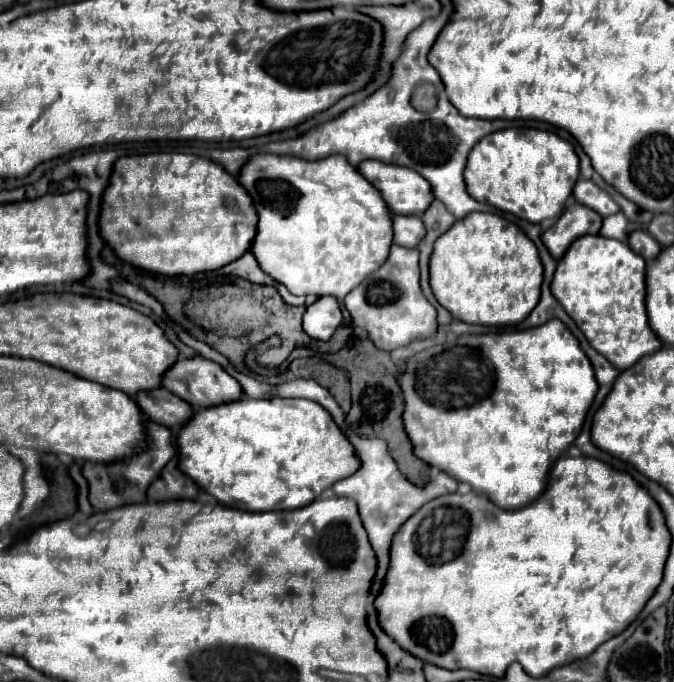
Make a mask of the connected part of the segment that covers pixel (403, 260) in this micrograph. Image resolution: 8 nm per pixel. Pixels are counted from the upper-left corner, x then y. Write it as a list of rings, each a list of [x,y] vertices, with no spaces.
[[[393,244],[385,264],[345,296],[345,308],[351,314],[353,326],[365,328],[371,342],[385,352],[407,346],[437,330],[437,312],[419,288],[419,252],[415,248]]]

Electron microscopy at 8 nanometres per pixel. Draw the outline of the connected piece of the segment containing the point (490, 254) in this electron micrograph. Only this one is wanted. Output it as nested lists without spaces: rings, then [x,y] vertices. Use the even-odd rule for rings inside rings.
[[[471,212],[457,220],[445,234],[435,240],[429,262],[429,284],[437,302],[451,312],[453,318],[467,324],[485,326],[513,326],[523,322],[539,302],[543,282],[543,264],[537,254],[537,246],[529,242],[513,222],[489,212]]]

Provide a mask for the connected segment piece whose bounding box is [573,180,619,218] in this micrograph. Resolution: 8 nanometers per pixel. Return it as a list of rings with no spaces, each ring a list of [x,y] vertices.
[[[579,180],[573,188],[573,196],[577,202],[589,206],[591,210],[597,210],[597,214],[601,214],[603,218],[619,212],[619,206],[611,200],[611,196],[591,180]]]

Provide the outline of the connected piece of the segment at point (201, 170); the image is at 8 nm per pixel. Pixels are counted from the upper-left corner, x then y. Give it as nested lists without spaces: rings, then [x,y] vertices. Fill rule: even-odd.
[[[179,152],[117,158],[99,210],[99,234],[105,244],[111,246],[123,262],[165,276],[211,272],[237,260],[249,250],[255,238],[255,228],[257,212],[253,210],[249,194],[241,190],[241,184],[219,164],[201,156]]]

